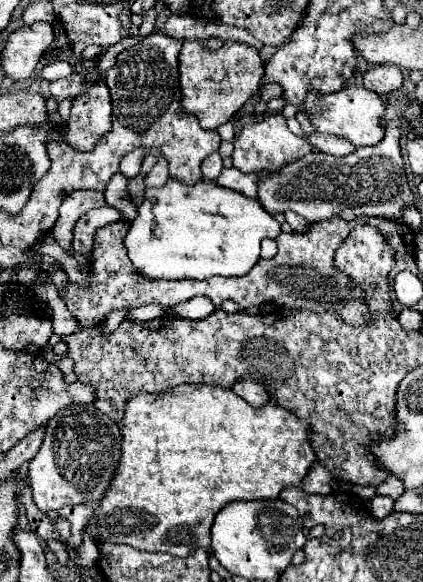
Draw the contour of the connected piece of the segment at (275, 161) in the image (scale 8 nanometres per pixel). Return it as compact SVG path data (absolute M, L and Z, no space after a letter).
M275 113L266 117L261 122L249 123L243 126L243 130L233 140L235 152L233 152L233 166L241 172L259 172L269 168L281 168L283 164L305 156L311 152L311 144L299 136L295 136L287 126L286 119L281 113Z

